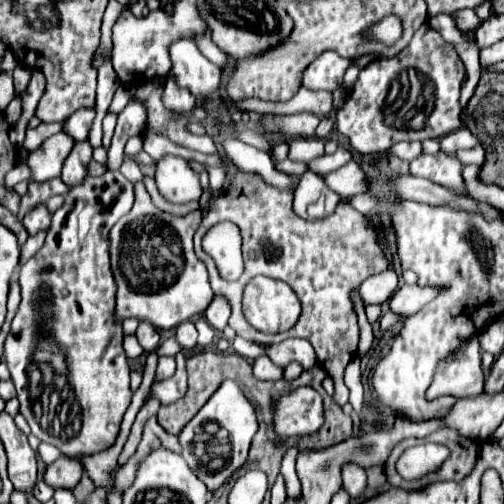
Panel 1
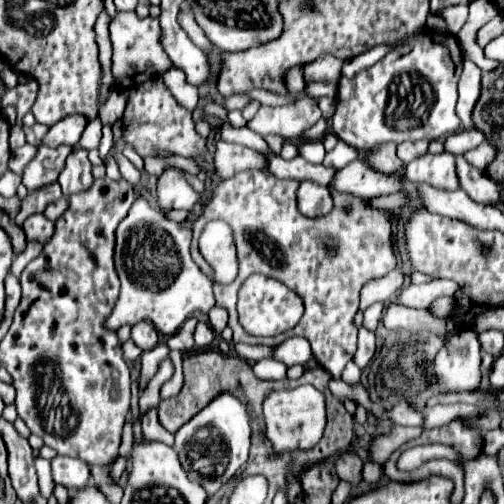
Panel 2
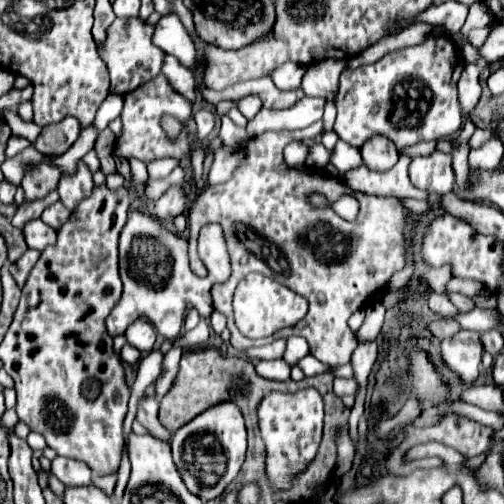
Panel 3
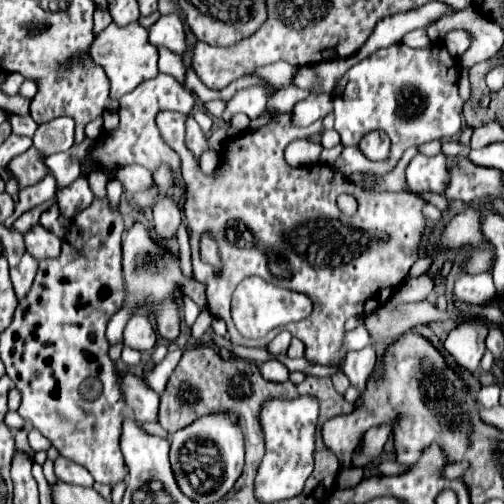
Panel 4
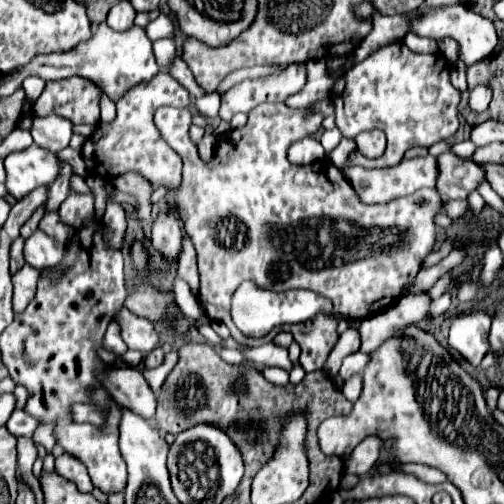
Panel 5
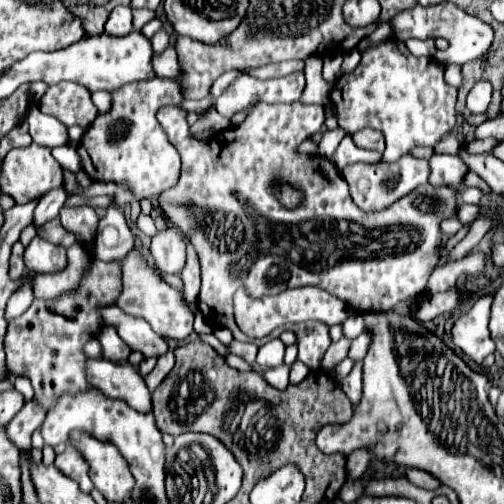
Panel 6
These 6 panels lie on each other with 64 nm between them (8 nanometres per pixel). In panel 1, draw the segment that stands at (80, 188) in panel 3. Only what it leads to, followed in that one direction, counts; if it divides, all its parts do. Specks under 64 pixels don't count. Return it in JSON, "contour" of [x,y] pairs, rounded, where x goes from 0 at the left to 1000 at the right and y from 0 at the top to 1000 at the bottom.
{"contour":[[[151,282],[139,310],[127,321],[123,333],[123,357],[135,373],[147,373],[151,365],[163,365],[175,349],[175,325],[183,317],[183,290],[175,282]]]}

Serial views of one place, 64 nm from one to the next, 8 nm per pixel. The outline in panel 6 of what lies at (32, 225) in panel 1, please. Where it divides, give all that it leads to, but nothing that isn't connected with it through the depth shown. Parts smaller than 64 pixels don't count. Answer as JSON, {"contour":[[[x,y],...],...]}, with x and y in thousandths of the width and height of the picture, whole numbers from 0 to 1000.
{"contour":[[[67,472],[48,500],[52,532],[75,544],[111,544],[135,528],[135,508],[127,488],[99,484],[83,472]]]}

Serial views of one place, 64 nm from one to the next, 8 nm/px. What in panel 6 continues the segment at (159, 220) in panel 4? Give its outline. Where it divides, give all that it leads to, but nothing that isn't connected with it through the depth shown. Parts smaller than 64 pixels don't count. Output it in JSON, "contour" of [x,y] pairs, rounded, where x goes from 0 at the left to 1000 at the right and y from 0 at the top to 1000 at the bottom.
{"contour":[[[349,452],[317,456],[302,472],[298,500],[317,536],[329,544],[357,544],[369,524],[369,480]]]}

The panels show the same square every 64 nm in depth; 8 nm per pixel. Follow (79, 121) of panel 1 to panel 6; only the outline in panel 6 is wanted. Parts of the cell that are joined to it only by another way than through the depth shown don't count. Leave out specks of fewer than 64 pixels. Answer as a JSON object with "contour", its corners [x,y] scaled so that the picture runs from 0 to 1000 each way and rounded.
{"contour":[[[63,202],[52,226],[52,242],[60,250],[60,270],[71,286],[91,290],[91,294],[107,294],[107,290],[123,290],[135,278],[131,266],[131,250],[123,242],[115,242],[107,230],[91,230],[79,222],[75,206]]]}

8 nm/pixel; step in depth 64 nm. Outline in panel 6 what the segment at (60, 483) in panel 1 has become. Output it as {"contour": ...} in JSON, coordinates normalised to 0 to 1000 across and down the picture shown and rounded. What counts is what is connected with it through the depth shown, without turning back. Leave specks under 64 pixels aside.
{"contour":[[[135,885],[123,901],[111,905],[107,921],[115,925],[115,933],[123,933],[127,944],[139,944],[143,952],[151,952],[163,976],[175,980],[183,972],[183,956],[175,944],[175,917],[167,917],[167,905],[159,901],[159,893]]]}

